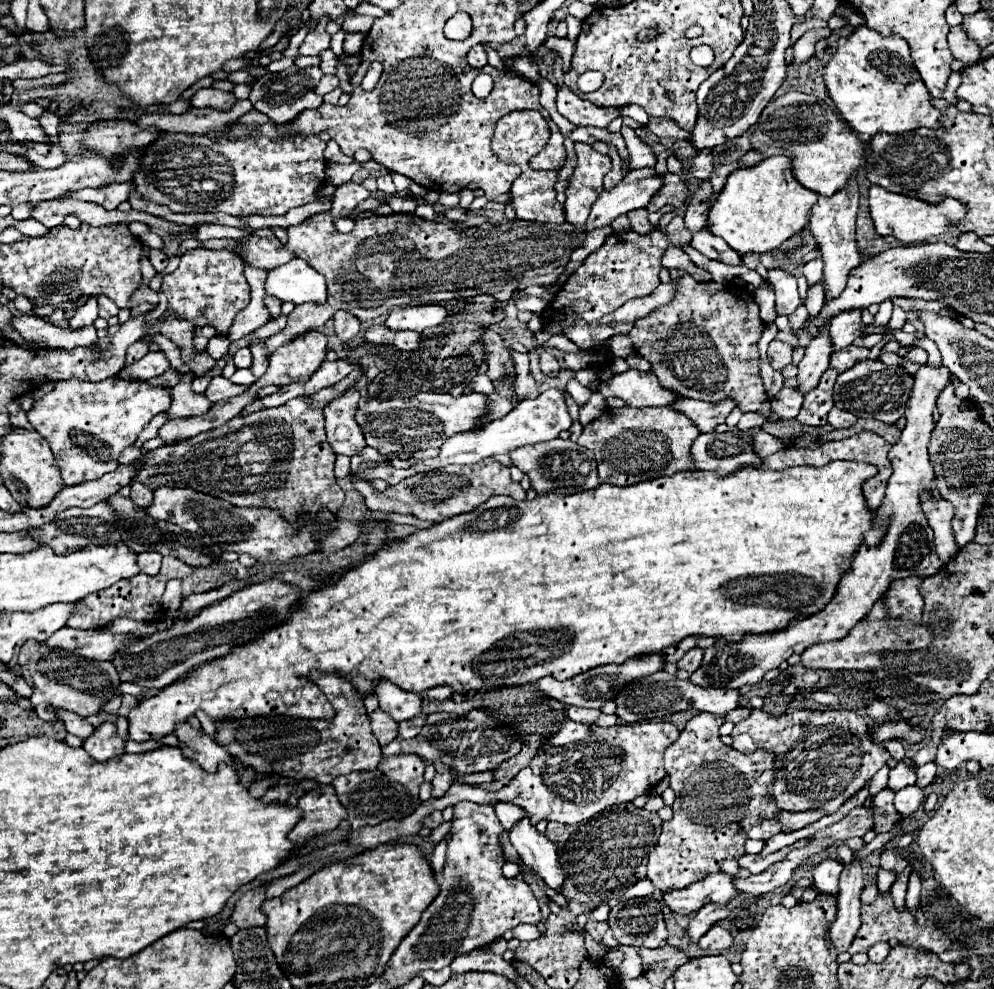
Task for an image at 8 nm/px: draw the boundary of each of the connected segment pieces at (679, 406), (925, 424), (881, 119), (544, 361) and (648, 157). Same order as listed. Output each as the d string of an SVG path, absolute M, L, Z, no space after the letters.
M680 396L680 400L676 400L672 408L678 412L684 412L700 428L700 432L712 432L736 408L736 402L720 400L720 404L712 404L712 402Z
M928 362L922 364L920 370L914 374L912 396L904 412L906 428L902 430L898 444L894 444L888 454L888 460L892 464L892 476L888 480L886 498L882 500L882 506L878 508L874 520L874 528L886 524L886 534L876 546L864 546L864 544L860 546L858 554L852 560L850 570L842 576L836 596L830 600L830 604L822 612L812 614L810 618L796 622L794 626L774 634L760 634L760 636L748 634L740 642L720 638L714 646L704 650L704 660L700 668L690 676L692 684L712 686L712 688L722 688L722 686L740 688L744 684L756 684L768 670L778 668L794 652L802 654L808 646L844 638L882 598L892 580L908 576L934 576L942 568L942 562L934 552L932 528L928 526L926 514L920 504L920 492L924 488L930 490L934 480L934 470L928 460L928 442L930 442L930 432L934 430L932 412L936 408L936 398L948 384L948 380L950 380L948 368L932 366Z
M858 26L848 38L838 40L838 50L832 56L832 60L824 66L822 78L838 112L848 122L848 126L860 136L874 136L878 132L904 134L922 126L940 126L940 112L932 106L932 96L928 96L928 88L924 88L924 82L920 80L920 74L912 64L910 48L900 36L880 36L880 32L872 32L872 28L868 26Z
M544 352L544 354L540 356L540 370L542 370L544 374L548 374L548 376L556 376L558 370L560 370L560 362L558 362L552 354Z
M622 126L620 134L622 134L622 138L626 142L626 148L628 148L628 154L630 154L630 160L628 160L630 168L640 170L640 168L654 168L656 166L654 150L646 142L642 142L632 128Z

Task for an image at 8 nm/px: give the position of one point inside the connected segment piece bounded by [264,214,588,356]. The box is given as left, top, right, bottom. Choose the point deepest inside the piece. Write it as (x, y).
(399, 260)

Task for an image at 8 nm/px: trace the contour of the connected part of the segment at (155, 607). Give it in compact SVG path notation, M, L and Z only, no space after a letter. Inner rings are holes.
M164 556L162 568L156 576L136 574L136 576L132 576L132 580L120 580L120 584L112 584L112 588L106 588L104 592L96 592L96 594L80 600L76 612L68 618L68 626L80 628L80 630L96 630L96 628L108 626L110 620L114 620L118 616L128 616L136 621L154 621L161 617L162 613L164 617L165 611L161 605L161 599L168 580L172 580L172 578L184 580L184 578L192 576L196 570L198 570L196 566L190 566L182 560L178 560L176 556Z

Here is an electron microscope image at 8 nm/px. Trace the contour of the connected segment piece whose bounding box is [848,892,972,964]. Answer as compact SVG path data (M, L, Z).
M890 892L888 894L882 894L876 898L874 904L870 906L862 906L862 926L856 934L856 938L852 940L850 948L848 948L848 954L858 954L858 952L868 952L870 946L874 946L876 942L882 942L882 940L890 940L890 938L898 938L902 944L906 946L916 946L916 948L926 948L934 954L938 954L940 960L944 962L950 962L950 964L958 964L962 962L964 958L972 956L972 948L970 946L960 946L958 942L952 942L946 938L944 932L940 932L932 922L928 922L924 918L922 912L918 912L918 922L912 920L912 916L908 912L898 912L894 908L894 902L892 902L892 896Z

